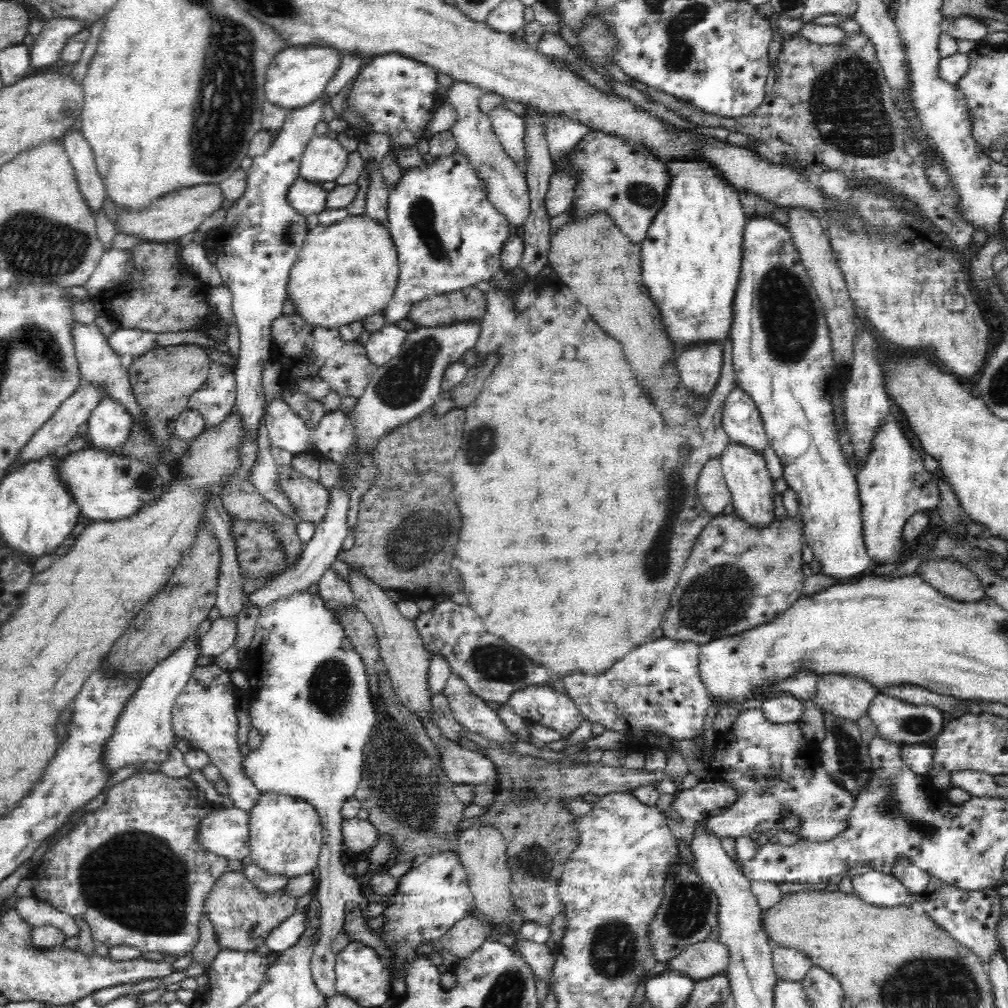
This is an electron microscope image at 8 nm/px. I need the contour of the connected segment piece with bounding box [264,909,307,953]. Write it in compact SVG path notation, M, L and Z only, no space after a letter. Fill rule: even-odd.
M306 909L298 914L292 914L287 920L284 920L279 926L276 926L264 940L264 944L269 951L280 953L286 948L296 944L300 935L304 934L307 927Z

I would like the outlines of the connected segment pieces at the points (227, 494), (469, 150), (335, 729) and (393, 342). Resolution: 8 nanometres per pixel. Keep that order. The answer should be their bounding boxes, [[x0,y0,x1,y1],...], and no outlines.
[[219,473,304,566],[443,80,531,227],[243,591,378,998],[365,324,408,367]]

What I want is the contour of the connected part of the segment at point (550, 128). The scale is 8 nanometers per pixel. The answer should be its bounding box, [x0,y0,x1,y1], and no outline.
[545,120,590,160]

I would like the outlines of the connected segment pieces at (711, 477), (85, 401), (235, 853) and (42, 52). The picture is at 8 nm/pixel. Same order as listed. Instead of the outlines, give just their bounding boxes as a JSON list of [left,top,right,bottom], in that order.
[[696,457,731,517],[7,383,106,473],[199,805,250,861],[29,18,86,72]]

